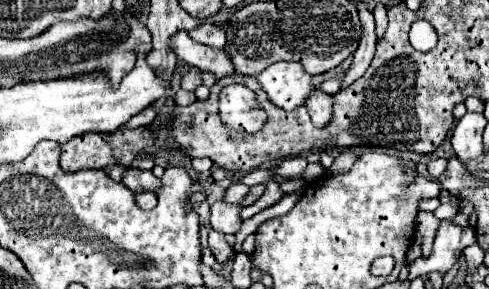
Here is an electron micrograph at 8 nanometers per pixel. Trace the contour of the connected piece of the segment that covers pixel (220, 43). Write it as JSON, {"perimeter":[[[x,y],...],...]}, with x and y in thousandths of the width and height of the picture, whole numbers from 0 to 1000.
{"perimeter":[[[409,87],[393,107],[384,107],[384,121],[405,149],[421,149],[421,156],[442,163],[442,170],[454,170],[462,149],[462,114],[446,87]]]}

